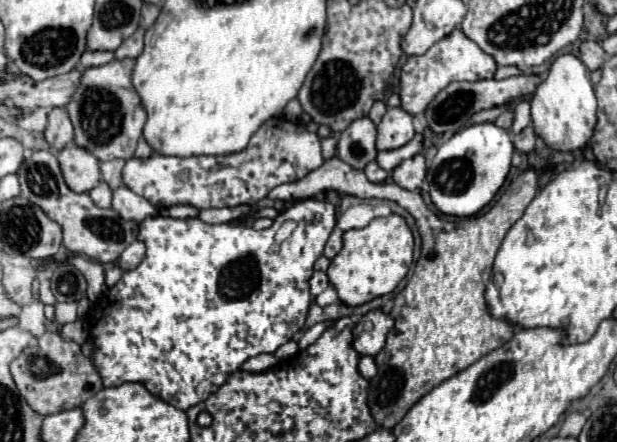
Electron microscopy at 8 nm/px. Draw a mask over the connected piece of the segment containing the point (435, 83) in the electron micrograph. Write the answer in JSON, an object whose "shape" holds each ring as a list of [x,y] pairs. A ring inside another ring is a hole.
{"shape":[[[455,29],[441,41],[437,41],[425,55],[409,57],[405,65],[401,67],[401,107],[411,113],[411,115],[423,115],[425,105],[433,101],[433,97],[445,89],[445,85],[453,81],[481,81],[481,79],[491,79],[495,75],[497,63],[493,57],[483,53],[469,37],[463,35],[461,29]]]}

